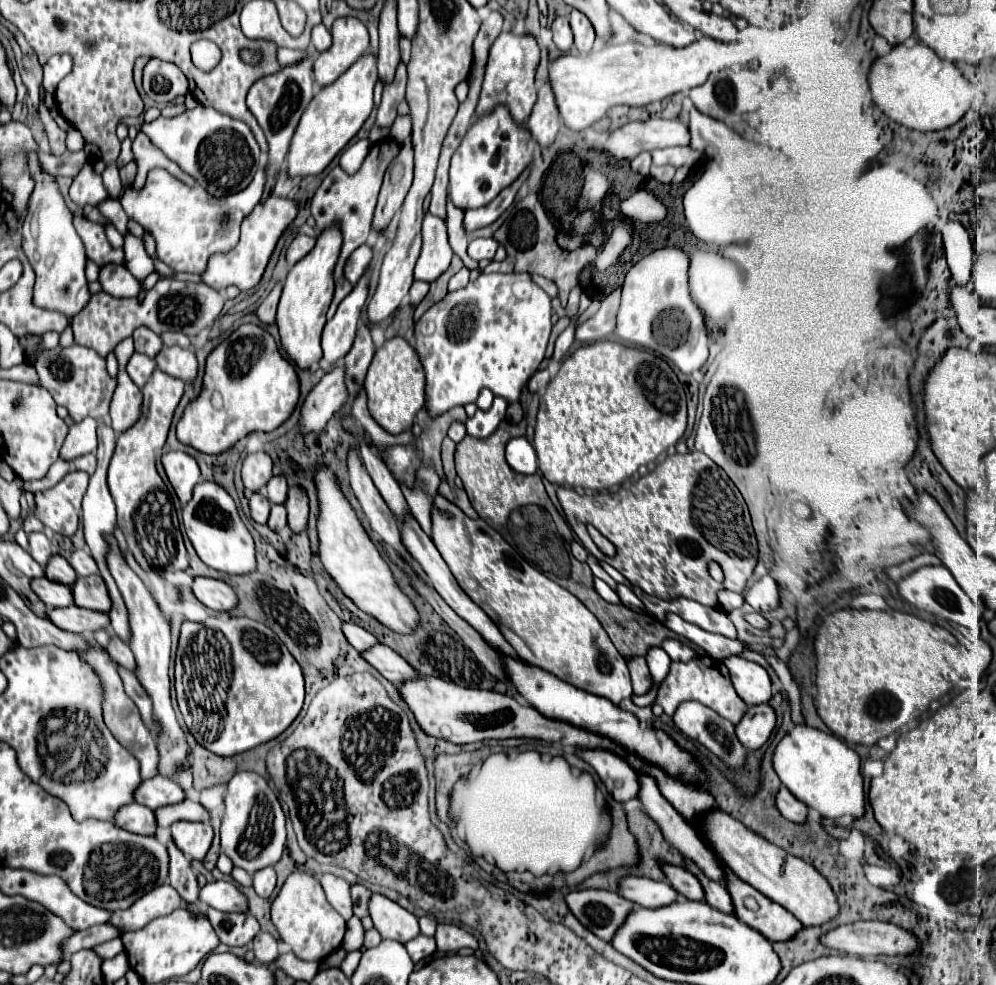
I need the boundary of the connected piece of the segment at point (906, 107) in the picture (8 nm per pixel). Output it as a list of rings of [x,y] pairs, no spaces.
[[[918,43],[914,47],[896,45],[888,55],[878,57],[868,73],[874,103],[896,123],[916,131],[938,131],[958,123],[972,103],[972,85],[960,69],[936,57],[936,53]]]

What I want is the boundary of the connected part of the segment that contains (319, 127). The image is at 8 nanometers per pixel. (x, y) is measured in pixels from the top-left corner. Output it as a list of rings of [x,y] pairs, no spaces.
[[[364,53],[332,85],[318,89],[318,93],[312,97],[308,109],[304,111],[296,127],[296,133],[292,137],[292,143],[286,155],[290,175],[306,177],[306,175],[318,175],[326,169],[326,165],[346,147],[346,143],[360,131],[360,127],[368,119],[374,107],[372,93],[374,93],[376,81],[378,81],[376,57],[372,57],[372,53]]]

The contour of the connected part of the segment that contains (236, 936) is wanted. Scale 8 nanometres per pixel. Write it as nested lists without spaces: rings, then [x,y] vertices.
[[[208,907],[206,917],[210,919],[220,943],[230,947],[248,945],[260,931],[260,925],[252,913],[222,913]]]

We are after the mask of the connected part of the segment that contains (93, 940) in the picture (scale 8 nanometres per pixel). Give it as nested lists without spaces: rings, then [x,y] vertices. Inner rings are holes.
[[[108,923],[94,925],[94,927],[84,929],[84,931],[76,931],[74,935],[70,935],[68,939],[62,941],[62,945],[60,945],[62,959],[70,959],[70,955],[80,951],[80,949],[90,949],[90,947],[96,947],[96,945],[106,943],[110,939],[116,939],[116,937],[120,937],[118,929],[114,929]]]

